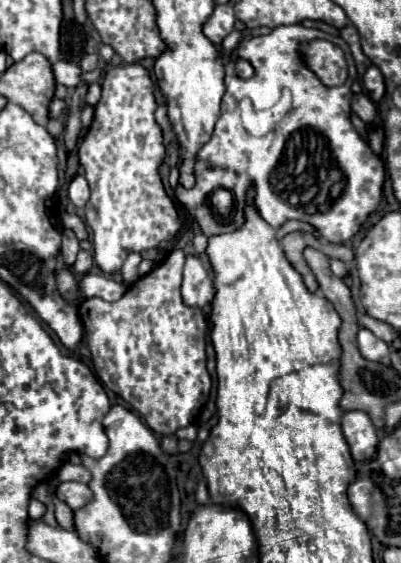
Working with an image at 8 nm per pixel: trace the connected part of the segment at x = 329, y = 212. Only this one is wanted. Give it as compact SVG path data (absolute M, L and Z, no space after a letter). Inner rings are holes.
M281 25L269 35L249 37L239 43L237 57L249 61L255 69L251 79L239 79L235 75L235 61L225 61L227 91L221 101L221 117L213 137L197 155L197 183L193 189L183 189L181 185L175 189L177 201L197 219L207 237L241 227L245 191L251 181L257 189L255 205L269 225L279 229L289 219L305 221L331 243L349 241L381 203L385 163L369 149L351 123L349 101L353 97L353 79L349 77L349 81L339 87L325 87L311 69L301 65L299 45L322 38L339 46L345 57L351 56L349 46L340 36L331 37L303 25ZM283 89L291 89L293 93L291 113L277 123L269 137L251 137L241 121L241 99L251 99L253 107L263 111L281 99ZM221 187L233 193L233 211L225 219L209 205L209 195Z

